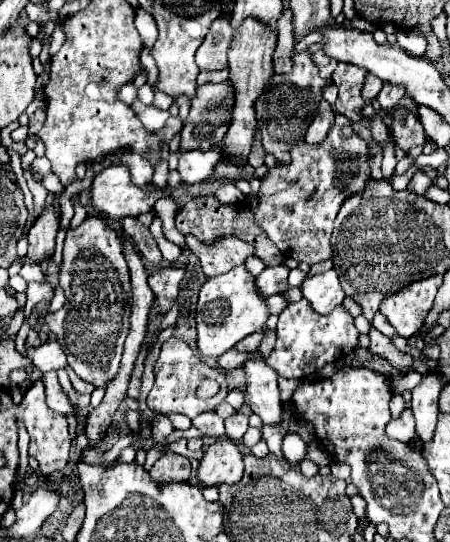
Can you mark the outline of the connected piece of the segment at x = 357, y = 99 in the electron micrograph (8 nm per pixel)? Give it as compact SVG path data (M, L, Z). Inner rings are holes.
M339 63L331 77L339 89L339 99L335 103L335 109L353 121L361 119L361 107L365 105L365 101L361 97L361 85L365 81L365 75L367 75L365 69L359 69L359 67L347 65L347 63Z

